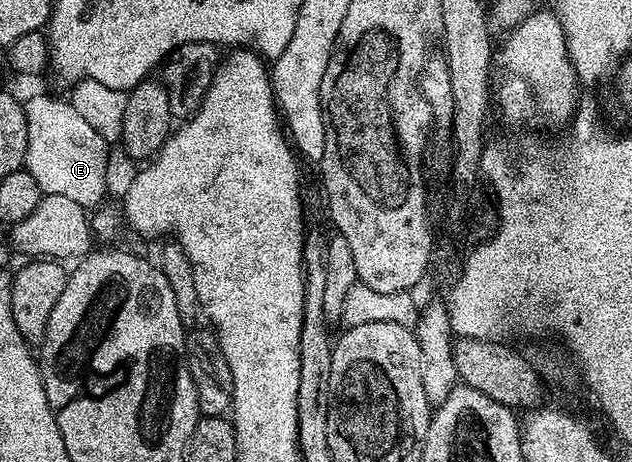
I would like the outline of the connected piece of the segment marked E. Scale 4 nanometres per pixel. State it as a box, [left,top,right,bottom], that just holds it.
[25,96,108,210]

